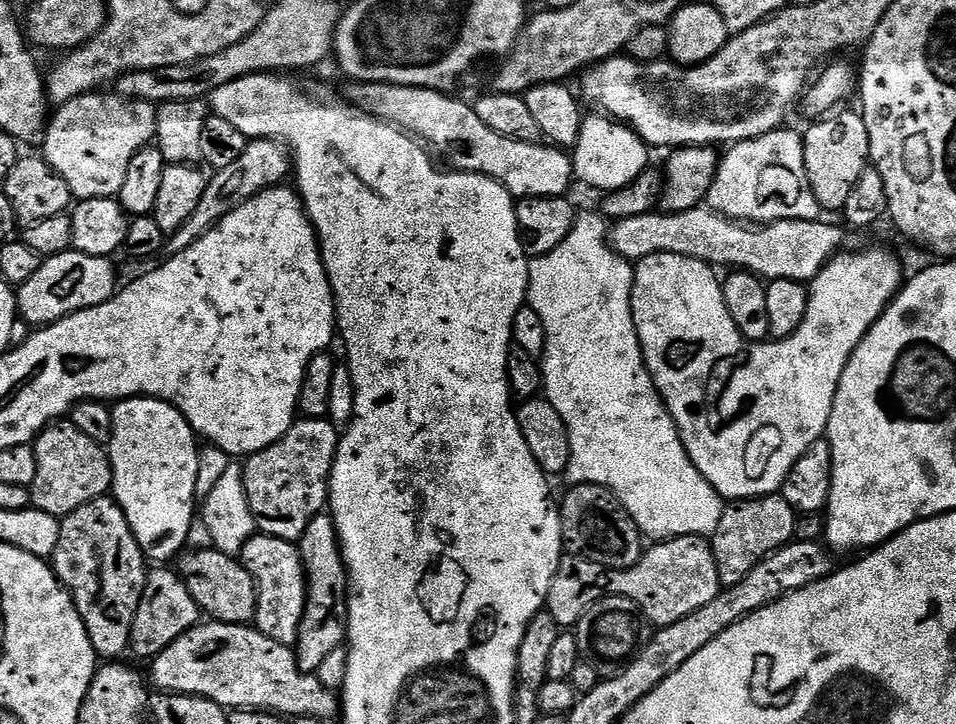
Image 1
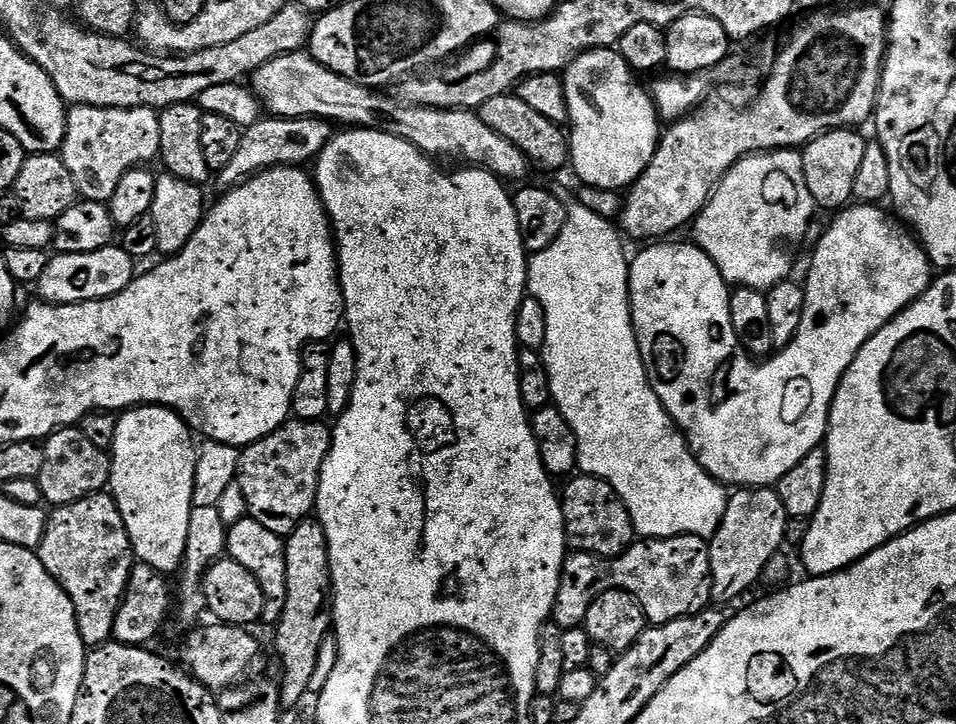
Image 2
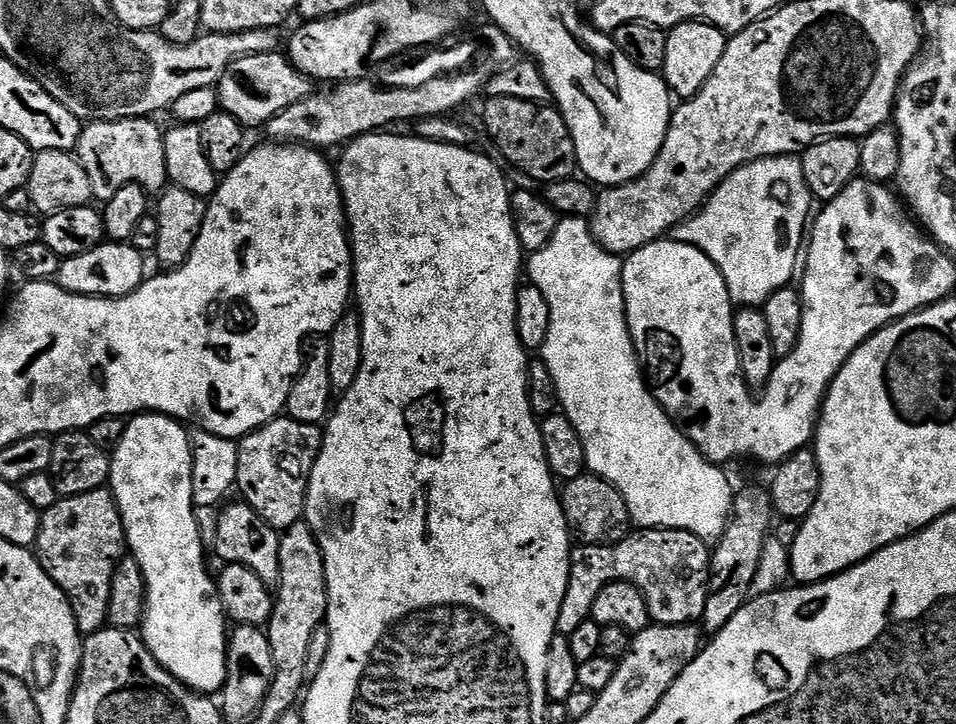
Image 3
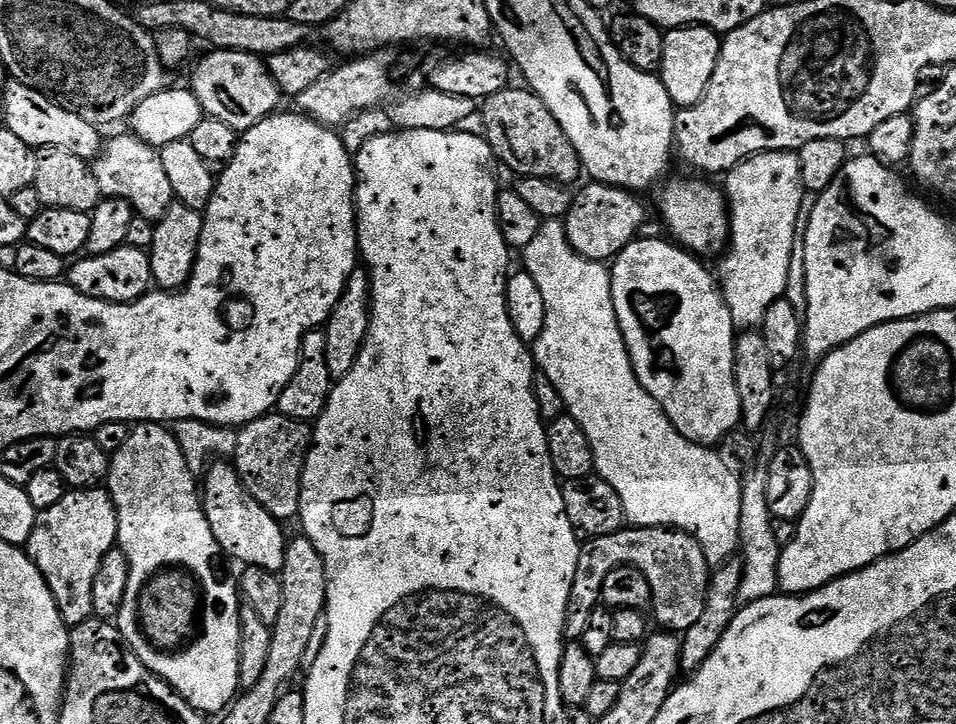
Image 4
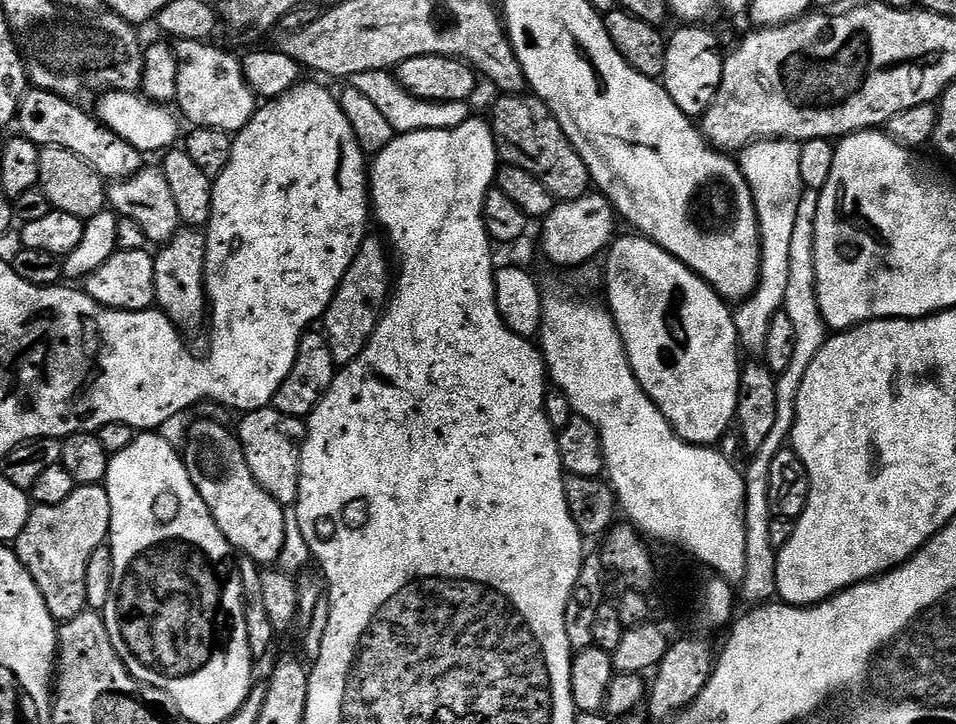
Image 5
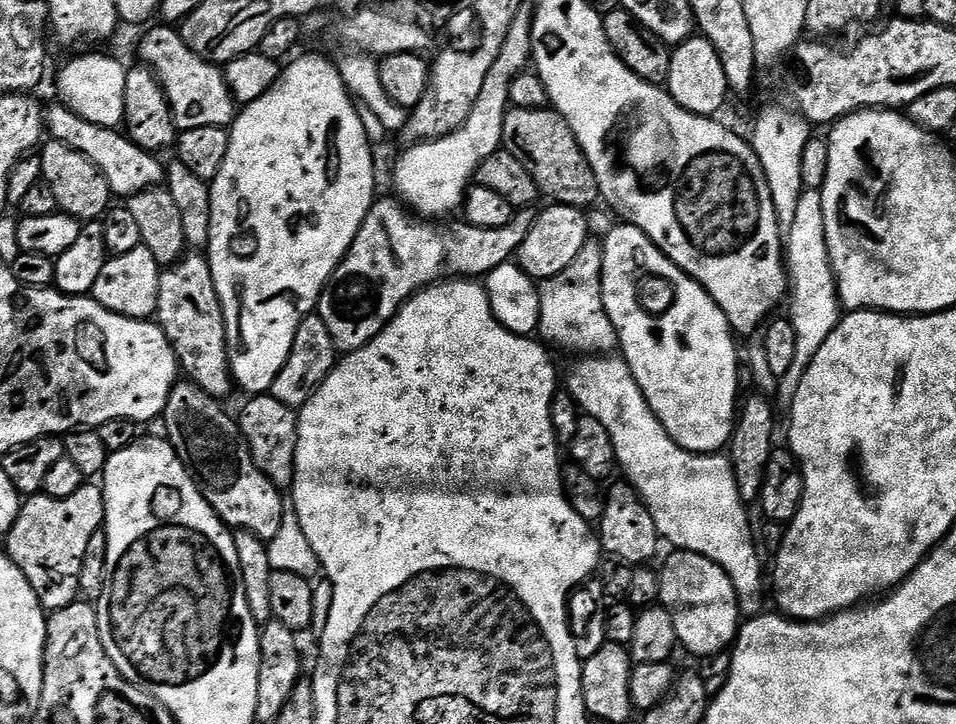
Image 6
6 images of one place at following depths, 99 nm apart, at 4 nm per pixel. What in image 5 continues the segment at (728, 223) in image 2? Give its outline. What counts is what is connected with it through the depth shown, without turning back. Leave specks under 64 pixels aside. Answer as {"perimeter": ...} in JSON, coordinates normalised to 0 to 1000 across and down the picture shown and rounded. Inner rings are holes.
{"perimeter":[[[790,193],[788,199],[781,199],[772,210],[772,225],[787,264],[795,314],[795,388],[786,409],[773,416],[768,431],[770,468],[777,485],[779,481],[782,486],[798,488],[801,478],[801,456],[805,453],[810,434],[817,431],[820,424],[822,390],[826,390],[826,329],[831,323],[831,305],[835,302],[835,279],[842,262],[839,239],[835,235],[836,217],[837,199],[831,193]]]}

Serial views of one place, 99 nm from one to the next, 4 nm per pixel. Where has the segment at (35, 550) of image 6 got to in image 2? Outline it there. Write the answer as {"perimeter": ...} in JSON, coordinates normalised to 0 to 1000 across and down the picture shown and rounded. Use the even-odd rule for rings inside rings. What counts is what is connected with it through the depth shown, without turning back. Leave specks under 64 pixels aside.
{"perimeter":[[[112,678],[99,680],[97,685],[91,685],[76,696],[55,700],[49,714],[46,742],[42,744],[40,767],[44,782],[48,782],[56,804],[61,804],[63,814],[73,826],[82,859],[82,876],[89,896],[104,895],[106,890],[114,888],[117,884],[119,854],[123,848],[126,833],[130,830],[130,816],[140,778],[136,738],[132,732],[132,721],[128,721],[128,710],[120,688]]]}

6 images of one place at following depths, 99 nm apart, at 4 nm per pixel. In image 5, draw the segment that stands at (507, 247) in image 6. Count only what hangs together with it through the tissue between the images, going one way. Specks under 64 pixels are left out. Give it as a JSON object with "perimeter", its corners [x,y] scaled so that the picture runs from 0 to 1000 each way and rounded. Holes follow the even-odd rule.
{"perimeter":[[[383,329],[377,336],[377,344],[370,362],[362,373],[345,423],[339,430],[337,438],[337,452],[345,472],[345,489],[349,489],[349,500],[354,506],[364,503],[370,494],[374,494],[374,489],[379,489],[386,467],[391,461],[393,448],[396,445],[404,424],[404,416],[408,409],[408,381],[406,387],[406,354],[408,359],[408,348],[401,330],[397,330],[399,333],[389,330]]]}

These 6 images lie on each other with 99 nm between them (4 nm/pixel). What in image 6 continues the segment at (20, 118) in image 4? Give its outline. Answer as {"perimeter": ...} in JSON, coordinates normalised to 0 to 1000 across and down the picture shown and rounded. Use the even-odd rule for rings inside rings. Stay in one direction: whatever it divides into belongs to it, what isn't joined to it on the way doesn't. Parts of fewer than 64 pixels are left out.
{"perimeter":[[[62,141],[55,144],[55,149],[51,148],[48,155],[49,186],[90,213],[90,218],[94,218],[94,224],[98,224],[98,229],[107,235],[118,272],[133,273],[145,265],[152,265],[154,260],[173,253],[174,232],[171,225],[167,228],[168,217],[164,211],[149,207],[139,193],[135,193],[129,181],[103,174],[98,169],[90,169],[82,157],[77,157],[73,149],[68,149],[66,144]]]}

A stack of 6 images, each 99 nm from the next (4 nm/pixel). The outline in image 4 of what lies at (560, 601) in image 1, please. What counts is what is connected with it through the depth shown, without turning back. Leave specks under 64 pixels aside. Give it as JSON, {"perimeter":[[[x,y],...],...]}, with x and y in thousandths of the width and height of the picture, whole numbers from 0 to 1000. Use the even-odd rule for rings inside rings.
{"perimeter":[[[654,727],[642,738],[614,743],[608,750],[605,787],[600,787],[600,804],[596,809],[596,831],[592,831],[590,877],[595,885],[606,887],[609,881],[617,848],[629,833],[628,816],[634,804],[634,793],[644,785],[664,780],[669,762],[674,762],[678,773],[699,773],[699,834],[690,827],[684,834],[684,847],[695,860],[691,863],[704,876],[714,876],[726,865],[726,859],[730,859],[734,837],[738,837],[743,794],[743,780],[731,749],[712,729]]]}

